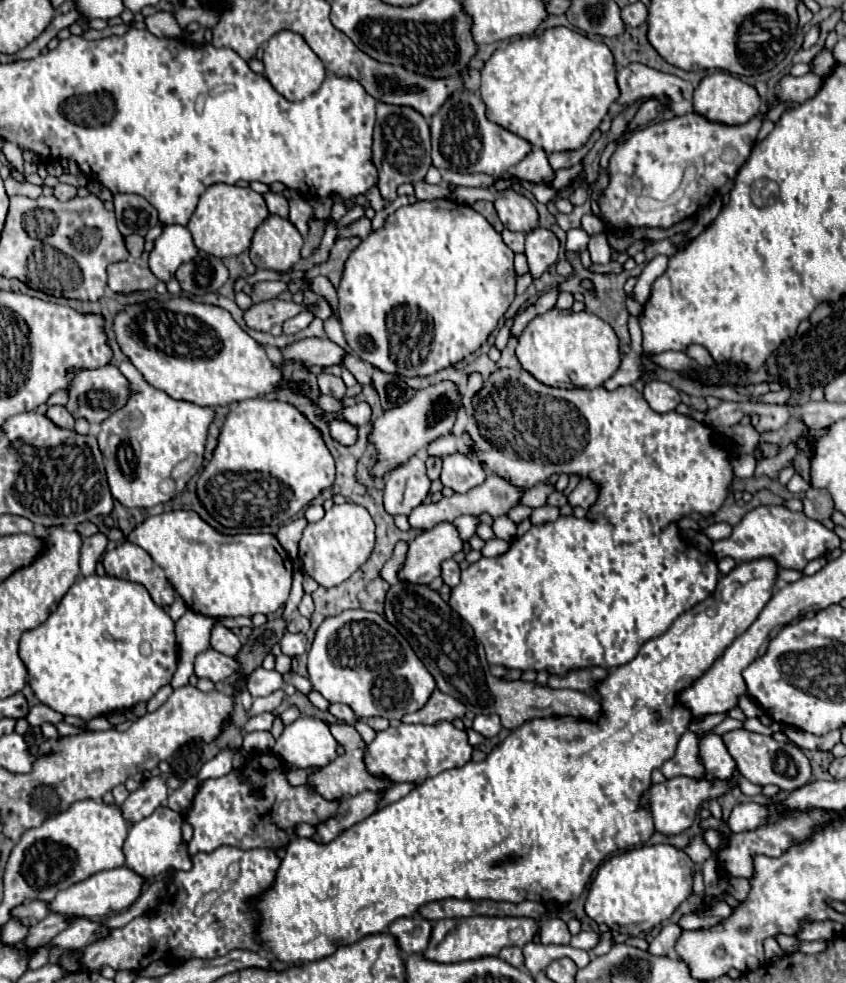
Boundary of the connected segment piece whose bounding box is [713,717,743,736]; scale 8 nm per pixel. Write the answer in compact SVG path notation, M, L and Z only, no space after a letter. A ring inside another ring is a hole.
M727 717L721 724L714 728L714 733L723 735L731 730L739 729L743 727L743 721Z

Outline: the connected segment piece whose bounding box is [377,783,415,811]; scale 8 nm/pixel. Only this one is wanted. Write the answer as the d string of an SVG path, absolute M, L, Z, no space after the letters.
M401 783L387 789L377 804L377 811L406 796L414 787L411 783Z

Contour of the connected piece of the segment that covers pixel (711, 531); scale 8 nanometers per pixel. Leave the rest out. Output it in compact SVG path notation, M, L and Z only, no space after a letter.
M715 522L715 524L709 524L707 528L703 528L703 534L709 536L711 540L723 540L731 534L731 526L725 522Z

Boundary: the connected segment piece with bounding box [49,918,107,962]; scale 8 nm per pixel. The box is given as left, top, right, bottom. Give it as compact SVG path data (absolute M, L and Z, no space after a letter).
M77 918L67 930L63 930L61 934L57 934L51 944L51 958L49 962L55 962L57 956L63 952L63 950L81 950L85 948L87 944L95 942L97 938L105 936L107 934L107 928L103 924L97 924L97 922L91 922L87 918Z

